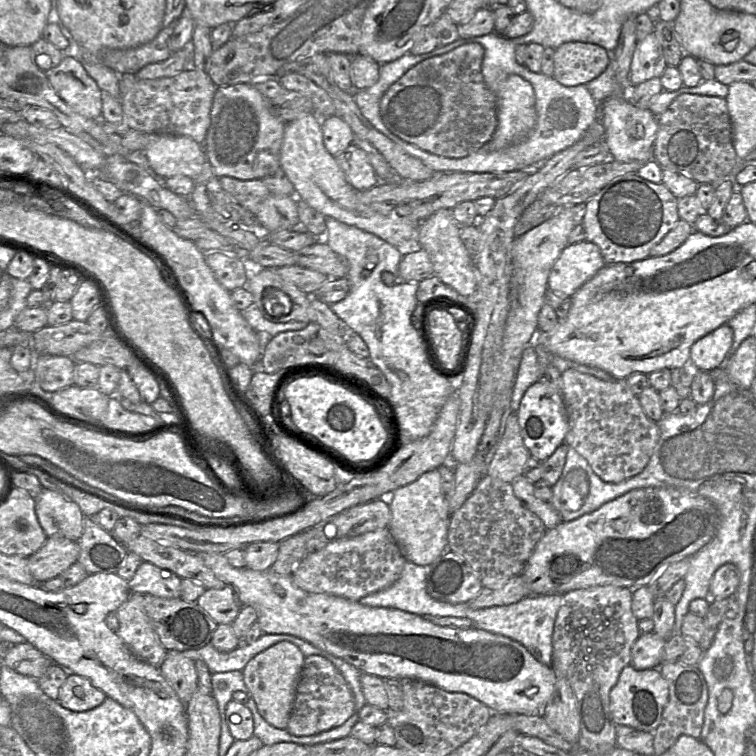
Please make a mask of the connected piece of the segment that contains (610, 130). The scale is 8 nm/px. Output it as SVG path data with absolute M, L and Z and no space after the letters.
M616 95L604 100L599 107L599 118L605 128L604 142L611 158L620 162L644 161L652 158L652 149L658 130L658 119L649 110L631 104L626 97Z

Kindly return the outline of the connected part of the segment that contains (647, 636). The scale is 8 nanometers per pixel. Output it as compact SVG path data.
M654 631L640 635L632 646L630 664L637 670L659 668L665 640Z

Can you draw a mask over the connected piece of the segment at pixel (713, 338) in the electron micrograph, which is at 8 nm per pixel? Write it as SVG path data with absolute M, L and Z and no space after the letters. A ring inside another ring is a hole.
M727 323L698 339L690 348L690 363L695 370L710 372L722 366L729 357L733 330Z

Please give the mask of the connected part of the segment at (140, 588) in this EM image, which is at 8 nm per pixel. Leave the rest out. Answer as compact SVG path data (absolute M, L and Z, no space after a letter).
M143 561L128 581L131 593L161 598L180 598L181 578L173 572Z

